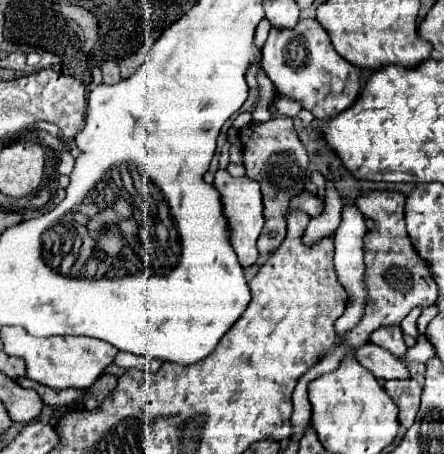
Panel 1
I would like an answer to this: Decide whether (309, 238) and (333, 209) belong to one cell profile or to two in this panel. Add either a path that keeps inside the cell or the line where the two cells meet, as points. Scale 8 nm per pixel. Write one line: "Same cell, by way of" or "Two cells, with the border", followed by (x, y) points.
Same cell, by way of (327, 226)

